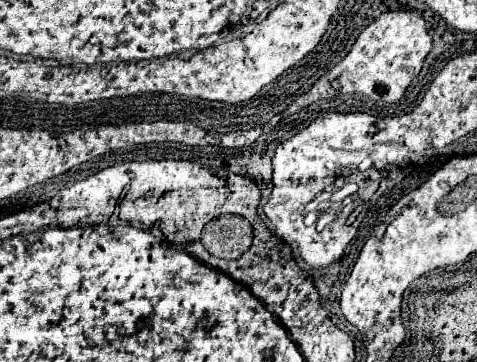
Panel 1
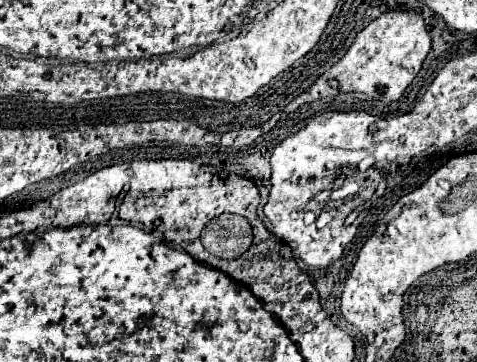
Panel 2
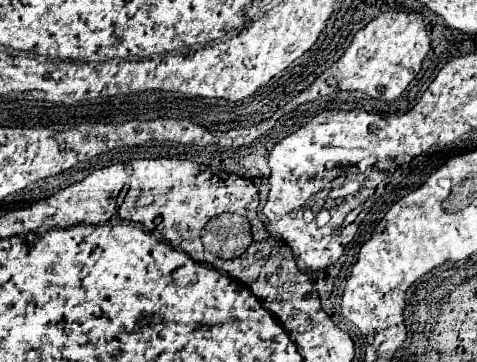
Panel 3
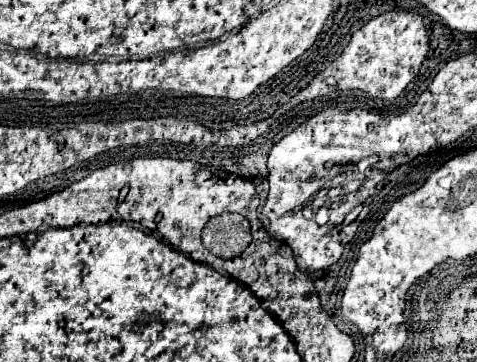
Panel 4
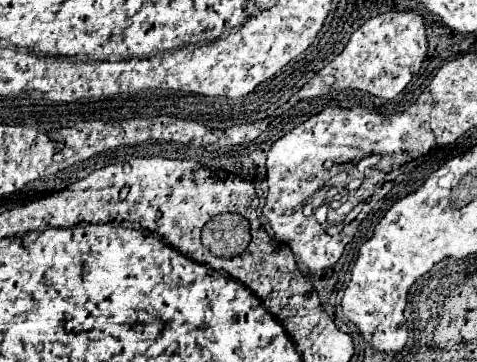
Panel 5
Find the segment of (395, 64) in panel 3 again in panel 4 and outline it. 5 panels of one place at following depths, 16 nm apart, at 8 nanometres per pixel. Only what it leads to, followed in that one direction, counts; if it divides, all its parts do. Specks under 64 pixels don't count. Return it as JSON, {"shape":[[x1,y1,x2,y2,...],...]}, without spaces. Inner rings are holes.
{"shape":[[384,12,356,30,342,54,312,80,314,86,332,86,334,90,364,90,370,96,394,100,418,74,426,54,428,34,422,16,418,12]]}

